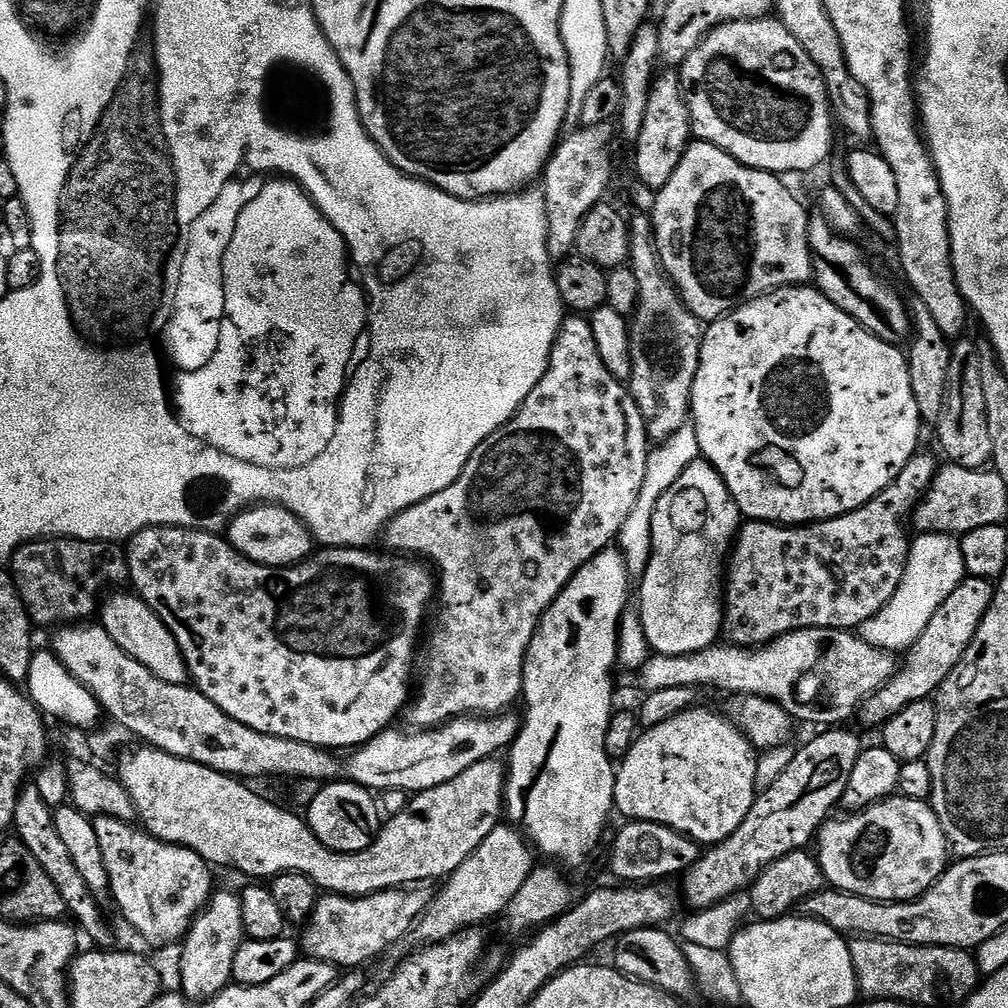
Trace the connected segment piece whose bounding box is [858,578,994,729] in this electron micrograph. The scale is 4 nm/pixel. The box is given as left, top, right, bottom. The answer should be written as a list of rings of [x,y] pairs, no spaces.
[[[965,578],[954,590],[954,594],[950,594],[950,598],[946,598],[946,602],[942,602],[942,606],[934,610],[934,618],[930,618],[930,626],[926,626],[918,642],[914,642],[911,648],[907,649],[903,657],[905,660],[902,660],[895,674],[860,705],[858,720],[868,728],[879,729],[906,706],[935,697],[940,683],[951,674],[954,666],[958,666],[962,654],[966,654],[966,646],[970,646],[990,606],[993,591],[993,585],[989,581]]]

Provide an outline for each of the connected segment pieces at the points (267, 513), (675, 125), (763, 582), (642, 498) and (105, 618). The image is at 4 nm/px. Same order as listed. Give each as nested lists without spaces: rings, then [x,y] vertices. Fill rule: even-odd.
[[[259,503],[233,516],[226,529],[226,539],[235,552],[267,568],[291,568],[314,552],[312,533],[307,526],[294,513],[278,504]]]
[[[676,70],[664,71],[652,81],[650,102],[646,102],[646,114],[642,118],[642,130],[634,141],[635,179],[653,190],[659,190],[666,186],[666,182],[670,182],[674,170],[678,170],[678,162],[682,162],[682,154],[686,154],[693,139],[692,119],[688,113],[688,103],[684,100],[684,90],[680,86],[680,73]]]
[[[924,450],[917,451],[910,462],[906,462],[898,478],[894,478],[894,482],[890,482],[886,490],[870,498],[870,502],[866,502],[858,510],[842,514],[838,518],[820,520],[817,524],[785,526],[767,524],[765,520],[741,523],[730,553],[730,563],[726,568],[722,632],[727,643],[737,648],[758,648],[794,630],[856,630],[861,624],[874,618],[874,614],[878,614],[878,610],[882,610],[882,606],[886,606],[886,602],[894,598],[894,590],[898,590],[902,582],[910,547],[906,517],[931,484],[937,467],[938,461],[934,457],[927,456]]]
[[[691,426],[679,428],[677,432],[670,434],[670,438],[659,441],[649,451],[646,478],[642,482],[638,502],[634,506],[634,510],[630,510],[630,518],[626,518],[618,537],[618,547],[624,556],[629,577],[643,576],[652,557],[652,515],[662,494],[666,494],[666,490],[670,490],[670,486],[674,486],[674,482],[678,482],[678,478],[682,474],[682,470],[686,470],[686,466],[690,466],[698,459],[701,459],[700,447],[696,430]]]
[[[124,590],[117,592],[120,592],[117,596],[107,595],[101,601],[98,614],[99,619],[102,618],[101,627],[110,634],[114,642],[118,642],[122,650],[126,650],[126,654],[130,654],[130,658],[134,658],[134,662],[142,662],[142,666],[146,666],[146,670],[150,670],[154,678],[162,678],[162,682],[171,684],[188,684],[190,677],[182,658],[182,650],[178,650],[178,642],[174,642],[174,634],[166,630],[162,618],[158,618],[152,607],[139,596],[127,596]]]

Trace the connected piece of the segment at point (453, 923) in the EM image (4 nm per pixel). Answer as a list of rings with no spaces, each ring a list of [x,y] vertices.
[[[496,827],[484,839],[482,846],[478,846],[478,850],[474,850],[474,854],[466,858],[466,862],[462,862],[462,866],[458,866],[458,870],[443,881],[444,889],[437,896],[433,895],[429,899],[428,909],[416,921],[414,929],[414,936],[421,940],[419,942],[421,945],[441,944],[452,936],[459,936],[465,928],[483,925],[483,920],[488,920],[491,916],[498,915],[499,912],[501,915],[514,898],[514,894],[518,894],[522,882],[526,882],[526,878],[534,870],[534,863],[532,864],[534,852],[529,841],[515,827],[504,827]]]

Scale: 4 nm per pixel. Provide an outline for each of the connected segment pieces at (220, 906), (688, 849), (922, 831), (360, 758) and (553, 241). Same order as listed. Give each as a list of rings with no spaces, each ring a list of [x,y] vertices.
[[[213,891],[204,909],[193,920],[179,945],[180,988],[185,1000],[203,1002],[214,998],[233,983],[234,954],[243,946],[246,937],[242,922],[240,897],[234,891]]]
[[[633,820],[625,823],[625,828],[612,840],[612,849],[608,852],[608,868],[617,876],[620,882],[664,882],[667,876],[679,877],[688,871],[702,855],[701,845],[683,836],[664,824],[655,824],[645,820]]]
[[[893,794],[887,800],[880,800],[868,808],[844,815],[848,816],[841,820],[825,820],[814,841],[814,852],[819,859],[820,869],[824,872],[824,879],[835,891],[885,902],[917,900],[944,873],[950,860],[950,849],[931,803]]]
[[[512,714],[487,718],[462,716],[438,728],[392,731],[379,732],[373,740],[367,740],[349,755],[352,757],[344,764],[345,781],[376,794],[425,792],[434,786],[442,786],[442,782],[450,782],[450,778],[458,778],[462,770],[470,770],[470,766],[500,754],[496,752],[503,753],[516,738],[518,720]]]
[[[615,123],[581,127],[580,136],[565,135],[544,165],[542,191],[548,223],[548,255],[559,262],[576,252],[576,235],[590,210],[605,199],[612,184],[612,139],[618,136]]]

